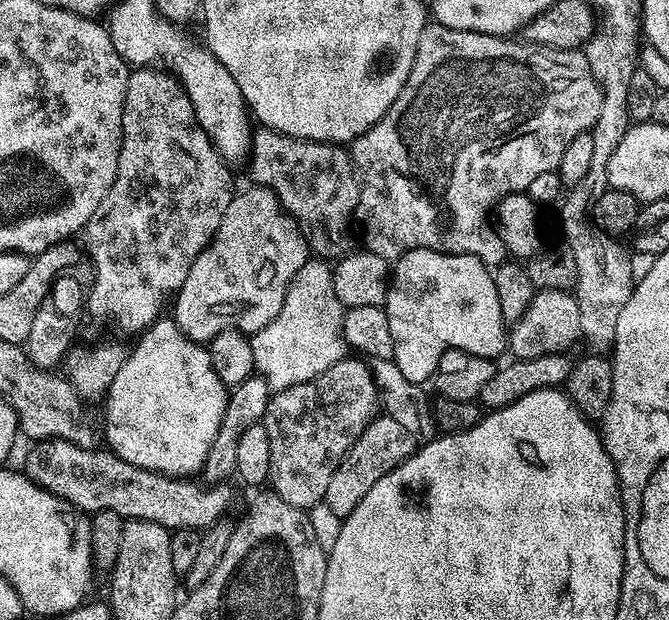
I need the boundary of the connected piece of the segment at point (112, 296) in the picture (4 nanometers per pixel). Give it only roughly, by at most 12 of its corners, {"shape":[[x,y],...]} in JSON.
{"shape":[[129,71],[118,174],[82,230],[86,312],[161,319],[233,169],[179,80]]}

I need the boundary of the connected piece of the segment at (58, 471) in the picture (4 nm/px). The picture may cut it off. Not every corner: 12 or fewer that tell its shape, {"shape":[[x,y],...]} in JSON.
{"shape":[[55,438],[22,465],[84,514],[205,530],[228,484],[164,476]]}

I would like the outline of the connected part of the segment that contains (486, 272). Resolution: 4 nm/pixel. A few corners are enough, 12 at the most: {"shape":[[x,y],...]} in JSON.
{"shape":[[410,250],[383,306],[392,360],[424,384],[447,348],[506,348],[489,265]]}

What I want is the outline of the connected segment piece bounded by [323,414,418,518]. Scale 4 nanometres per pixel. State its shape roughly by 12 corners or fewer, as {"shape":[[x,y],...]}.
{"shape":[[377,415],[350,446],[323,503],[348,516],[418,441]]}

